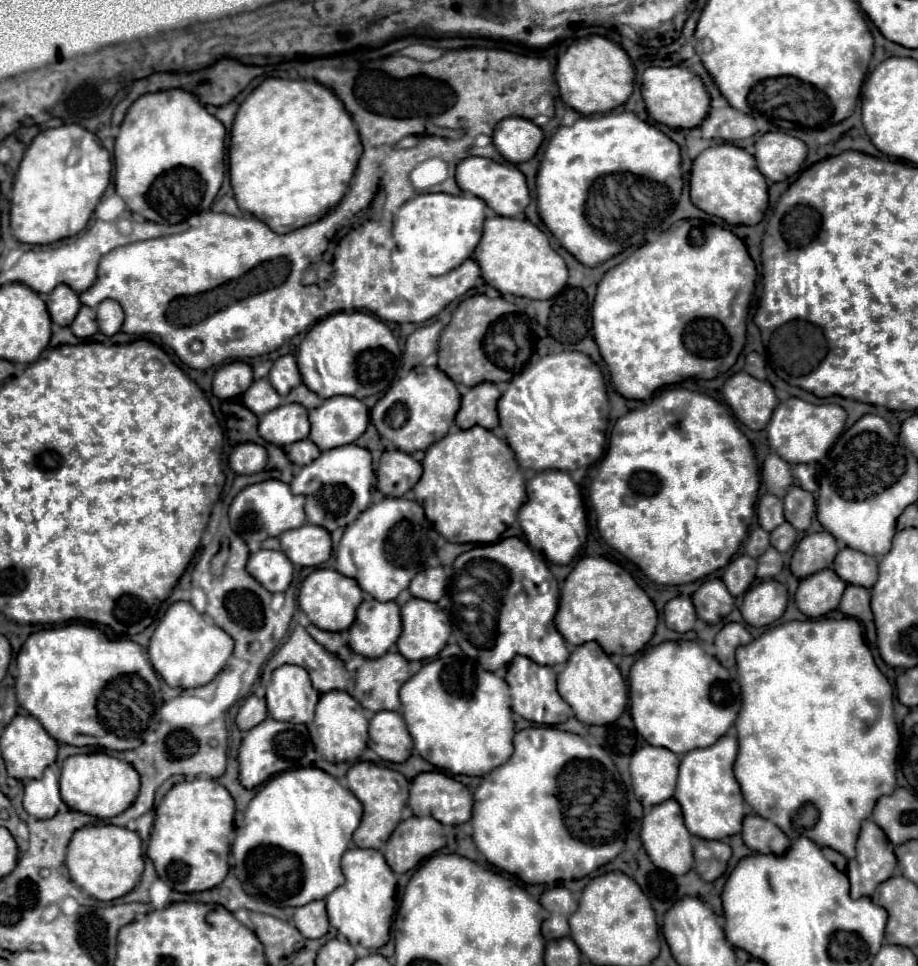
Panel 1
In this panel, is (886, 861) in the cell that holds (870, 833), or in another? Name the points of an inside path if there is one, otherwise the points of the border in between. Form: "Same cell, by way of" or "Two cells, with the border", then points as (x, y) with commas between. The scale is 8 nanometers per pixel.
Same cell, by way of (875, 847)

